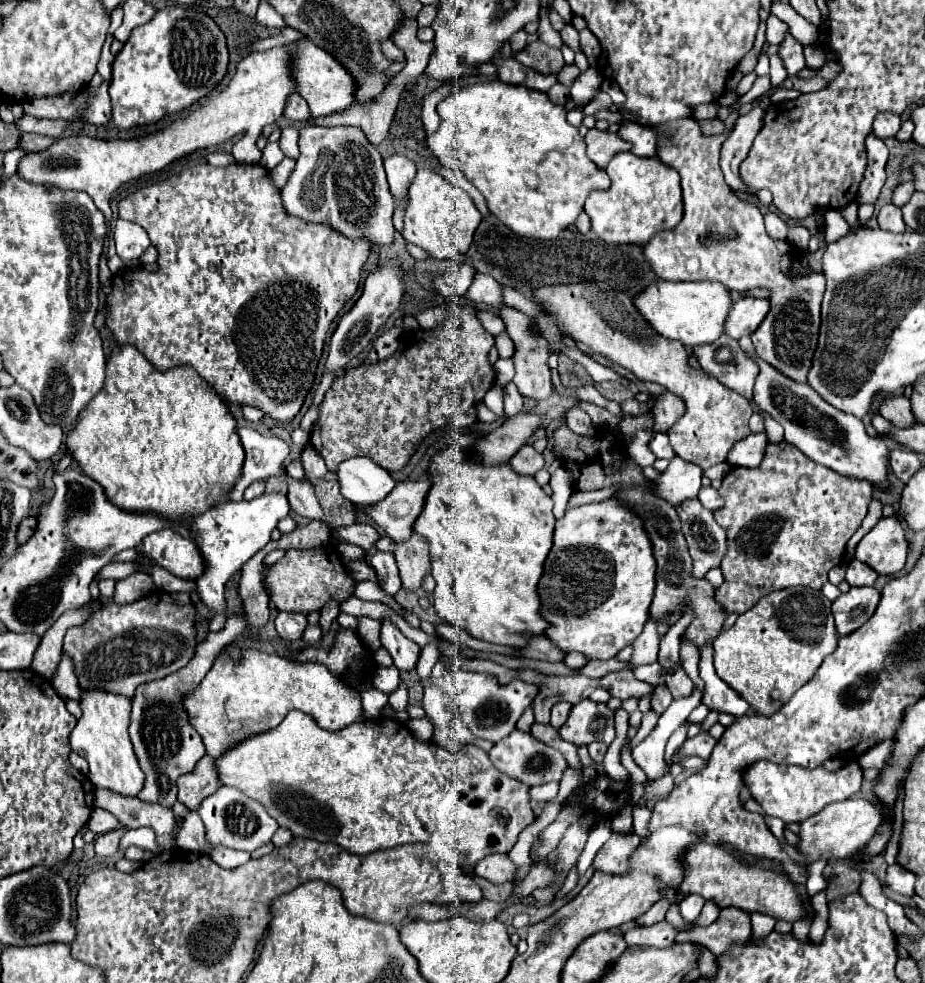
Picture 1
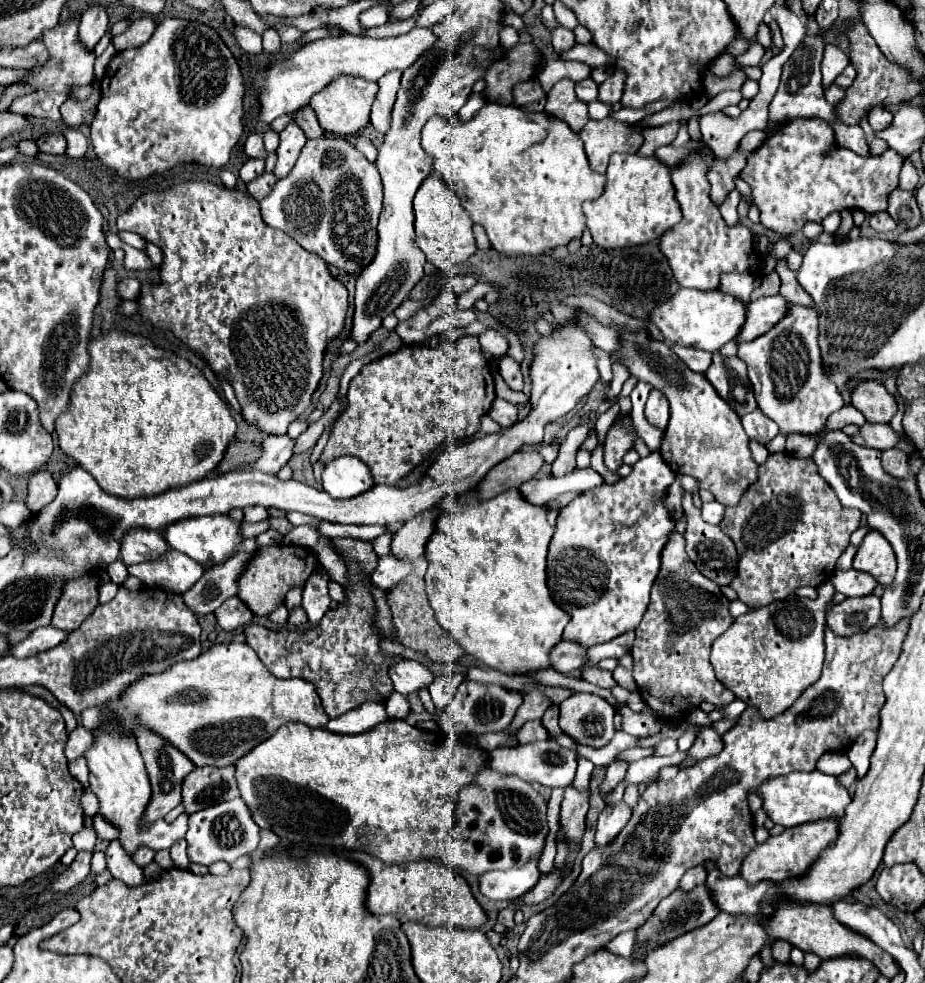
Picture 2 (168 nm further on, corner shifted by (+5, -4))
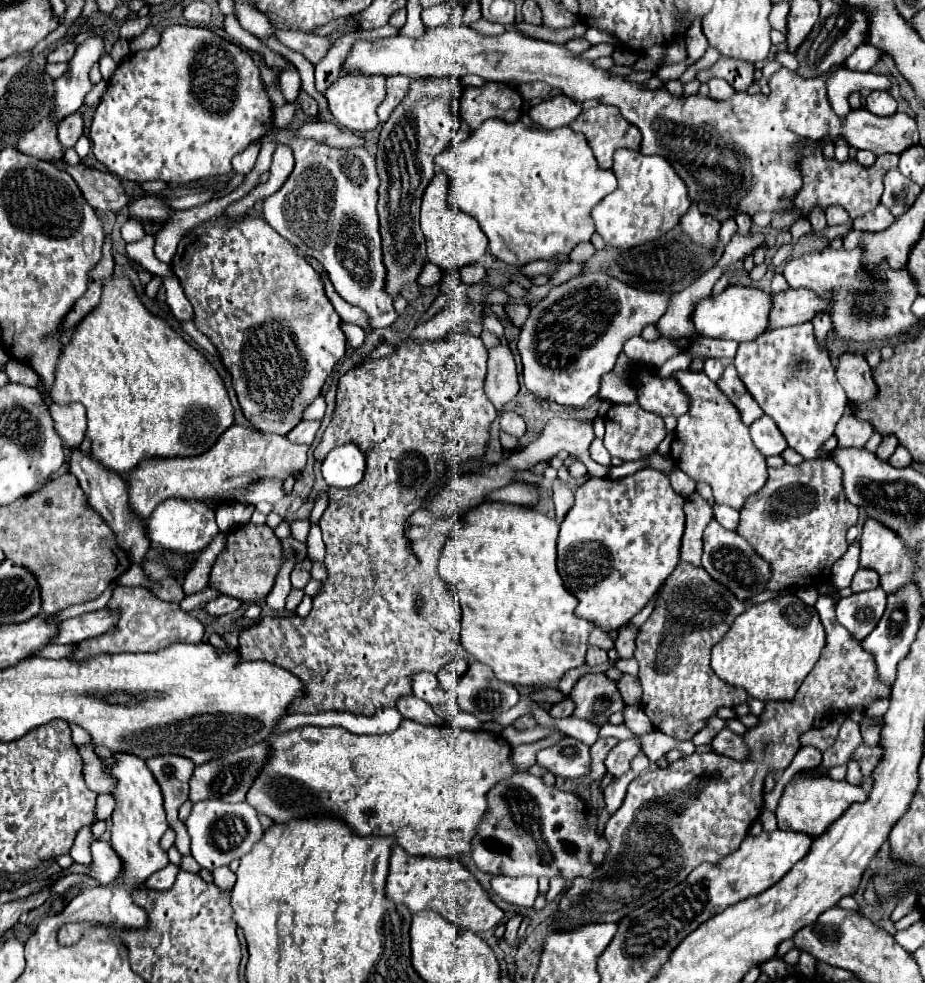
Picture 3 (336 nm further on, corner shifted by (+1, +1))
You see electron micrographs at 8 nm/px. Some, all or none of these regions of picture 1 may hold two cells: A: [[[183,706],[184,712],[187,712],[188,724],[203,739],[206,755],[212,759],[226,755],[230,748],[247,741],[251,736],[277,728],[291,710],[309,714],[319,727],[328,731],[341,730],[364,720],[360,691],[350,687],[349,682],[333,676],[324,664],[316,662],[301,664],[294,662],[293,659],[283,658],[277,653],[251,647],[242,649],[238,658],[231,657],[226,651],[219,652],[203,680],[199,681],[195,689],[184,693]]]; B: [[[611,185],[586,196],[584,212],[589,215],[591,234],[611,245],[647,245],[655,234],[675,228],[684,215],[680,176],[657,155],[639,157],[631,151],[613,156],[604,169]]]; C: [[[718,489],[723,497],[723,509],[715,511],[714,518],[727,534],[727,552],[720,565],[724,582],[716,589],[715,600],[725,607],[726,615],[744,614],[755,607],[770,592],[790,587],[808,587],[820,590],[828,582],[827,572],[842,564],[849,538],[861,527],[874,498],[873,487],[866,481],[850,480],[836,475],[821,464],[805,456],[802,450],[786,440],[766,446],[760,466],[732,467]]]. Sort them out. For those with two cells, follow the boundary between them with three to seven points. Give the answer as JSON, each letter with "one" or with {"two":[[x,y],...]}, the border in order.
{"A":"one","B":"one","C":"one"}

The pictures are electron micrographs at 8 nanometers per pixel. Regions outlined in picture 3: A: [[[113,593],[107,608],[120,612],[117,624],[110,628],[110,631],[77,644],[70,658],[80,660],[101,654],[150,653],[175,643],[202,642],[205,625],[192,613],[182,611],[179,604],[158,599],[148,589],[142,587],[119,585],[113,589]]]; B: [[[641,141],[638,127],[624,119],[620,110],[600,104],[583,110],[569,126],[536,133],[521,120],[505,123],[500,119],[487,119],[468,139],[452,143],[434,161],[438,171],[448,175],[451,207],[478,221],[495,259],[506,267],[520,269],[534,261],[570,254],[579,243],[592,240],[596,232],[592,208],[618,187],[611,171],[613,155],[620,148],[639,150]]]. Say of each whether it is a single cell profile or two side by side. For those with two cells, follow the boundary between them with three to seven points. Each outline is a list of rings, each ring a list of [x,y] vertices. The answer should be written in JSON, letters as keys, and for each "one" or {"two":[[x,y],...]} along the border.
{"A":"one","B":{"two":[[568,126],[579,132],[586,139],[597,164],[602,168],[610,170]]}}

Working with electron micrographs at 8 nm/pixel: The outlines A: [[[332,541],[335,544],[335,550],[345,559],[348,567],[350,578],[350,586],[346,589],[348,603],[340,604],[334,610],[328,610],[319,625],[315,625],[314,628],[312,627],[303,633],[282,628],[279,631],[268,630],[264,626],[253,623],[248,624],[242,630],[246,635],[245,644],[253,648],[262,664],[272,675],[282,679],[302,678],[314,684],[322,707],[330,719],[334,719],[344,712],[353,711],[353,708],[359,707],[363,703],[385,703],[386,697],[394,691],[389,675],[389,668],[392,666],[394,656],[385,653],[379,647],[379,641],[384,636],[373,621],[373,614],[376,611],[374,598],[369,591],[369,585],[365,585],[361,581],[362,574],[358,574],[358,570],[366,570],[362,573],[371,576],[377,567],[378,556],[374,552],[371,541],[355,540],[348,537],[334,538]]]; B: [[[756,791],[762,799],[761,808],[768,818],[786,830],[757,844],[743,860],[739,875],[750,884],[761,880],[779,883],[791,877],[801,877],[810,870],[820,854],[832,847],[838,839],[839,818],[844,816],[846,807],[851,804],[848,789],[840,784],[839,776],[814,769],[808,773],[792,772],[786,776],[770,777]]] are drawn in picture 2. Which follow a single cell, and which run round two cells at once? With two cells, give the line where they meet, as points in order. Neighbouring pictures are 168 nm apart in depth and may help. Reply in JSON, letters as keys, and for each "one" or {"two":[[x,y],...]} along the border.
{"A":"one","B":{"two":[[838,819],[836,817],[820,818],[786,829]]}}

